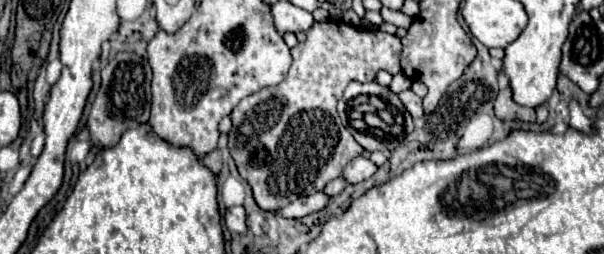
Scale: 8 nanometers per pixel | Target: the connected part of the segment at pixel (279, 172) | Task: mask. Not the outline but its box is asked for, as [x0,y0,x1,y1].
[228,20,402,210]

